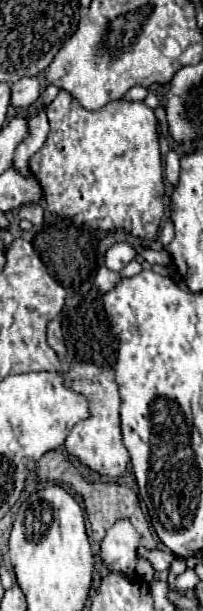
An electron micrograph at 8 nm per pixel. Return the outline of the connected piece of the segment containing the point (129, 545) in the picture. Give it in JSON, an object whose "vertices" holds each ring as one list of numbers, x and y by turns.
{"vertices":[[122,518,106,532,100,544,100,556,108,570,122,572,126,576,134,574,140,548,140,534,134,530,132,522]]}

